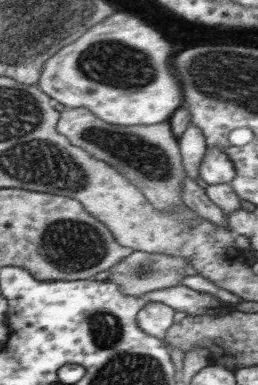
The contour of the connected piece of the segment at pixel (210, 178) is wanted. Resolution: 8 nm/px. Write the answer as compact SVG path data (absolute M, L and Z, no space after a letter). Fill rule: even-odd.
M208 147L198 165L198 175L208 186L229 184L234 172L228 155L218 147Z

